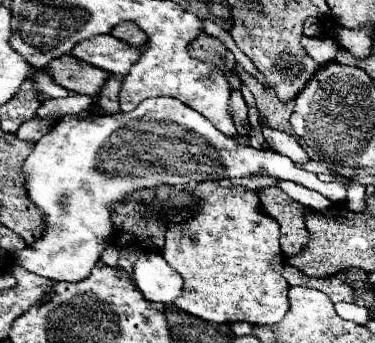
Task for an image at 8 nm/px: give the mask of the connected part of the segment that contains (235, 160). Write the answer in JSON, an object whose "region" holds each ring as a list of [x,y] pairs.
{"region":[[[156,97],[142,101],[134,111],[116,115],[92,115],[82,111],[78,115],[64,115],[56,125],[34,143],[32,153],[22,165],[24,187],[30,201],[44,213],[44,233],[38,241],[22,251],[16,251],[16,263],[30,273],[52,281],[82,281],[96,267],[102,251],[110,245],[114,235],[112,213],[114,205],[124,205],[136,191],[160,187],[160,185],[184,185],[190,181],[218,181],[224,177],[244,177],[244,175],[270,175],[286,181],[300,183],[328,197],[330,201],[346,199],[346,185],[340,181],[324,183],[314,173],[304,171],[292,159],[272,151],[242,147],[234,139],[220,133],[204,115],[194,111],[172,97]]]}

